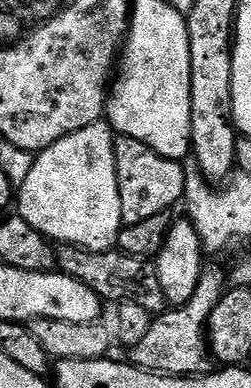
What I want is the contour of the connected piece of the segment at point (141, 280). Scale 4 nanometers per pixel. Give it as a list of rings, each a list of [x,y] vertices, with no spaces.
[[[59,244],[56,249],[56,265],[61,272],[92,287],[103,302],[131,301],[140,303],[144,311],[152,315],[167,312],[168,302],[164,291],[160,291],[160,279],[154,270],[153,260],[145,257],[133,257],[111,247],[106,252],[80,249],[76,245]]]

